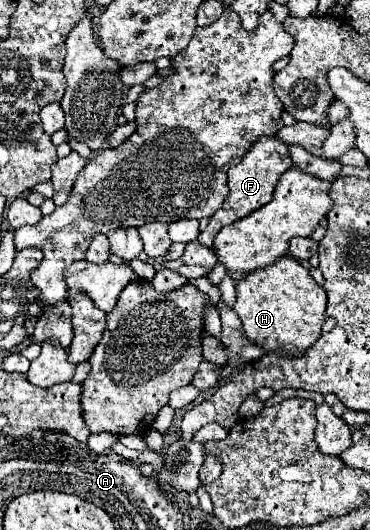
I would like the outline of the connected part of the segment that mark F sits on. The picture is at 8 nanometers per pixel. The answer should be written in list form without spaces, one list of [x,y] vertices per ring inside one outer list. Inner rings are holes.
[[[260,137],[260,141],[256,141],[252,145],[250,153],[246,153],[246,157],[236,167],[228,169],[230,193],[228,193],[222,209],[216,211],[210,217],[208,227],[197,236],[198,242],[204,246],[212,247],[214,235],[222,227],[232,225],[234,221],[238,221],[238,219],[250,215],[252,211],[260,209],[262,205],[266,205],[272,199],[272,193],[274,193],[274,187],[276,187],[280,175],[290,167],[292,167],[292,161],[290,161],[290,155],[288,155],[288,145],[278,141],[276,137]],[[208,237],[212,237],[212,239],[208,239]]]

